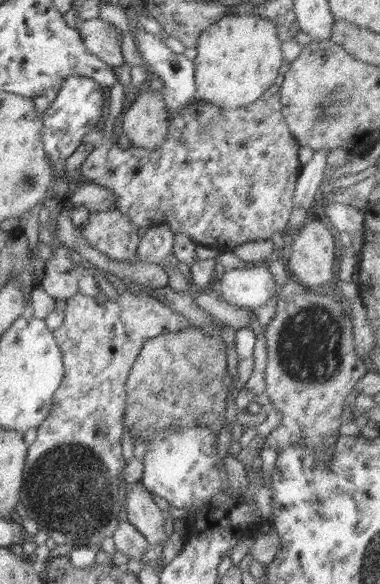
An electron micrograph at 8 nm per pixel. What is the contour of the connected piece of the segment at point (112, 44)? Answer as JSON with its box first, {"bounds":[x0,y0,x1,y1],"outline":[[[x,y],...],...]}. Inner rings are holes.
{"bounds":[76,17,125,69],"outline":[[[99,17],[83,20],[76,25],[76,29],[83,39],[84,47],[104,64],[112,69],[125,64],[115,27]]]}

